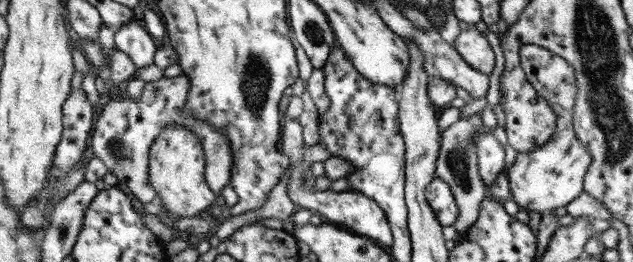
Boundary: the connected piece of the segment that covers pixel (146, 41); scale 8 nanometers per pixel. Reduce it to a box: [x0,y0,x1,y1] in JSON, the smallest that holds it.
[114,20,159,68]

